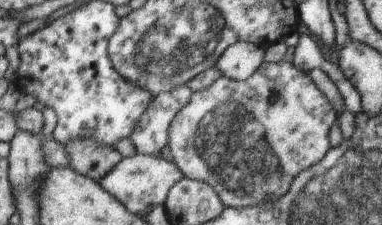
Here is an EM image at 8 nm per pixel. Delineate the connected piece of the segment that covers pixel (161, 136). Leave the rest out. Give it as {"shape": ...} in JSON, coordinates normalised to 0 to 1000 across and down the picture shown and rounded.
{"shape":[[[463,378],[463,391],[401,422],[398,453],[387,462],[377,511],[338,604],[359,680],[411,684],[411,667],[432,649],[453,524],[503,422],[505,400],[487,378]]]}

